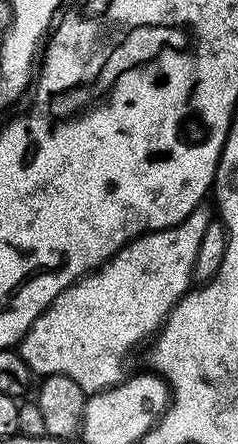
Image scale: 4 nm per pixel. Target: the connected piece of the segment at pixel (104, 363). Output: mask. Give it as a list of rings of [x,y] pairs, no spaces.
[[[200,205],[184,221],[163,231],[147,231],[96,271],[64,289],[28,329],[16,350],[35,376],[72,377],[87,393],[115,387],[127,378],[126,362],[142,342],[153,340],[178,303],[191,290],[196,252],[212,211]]]

